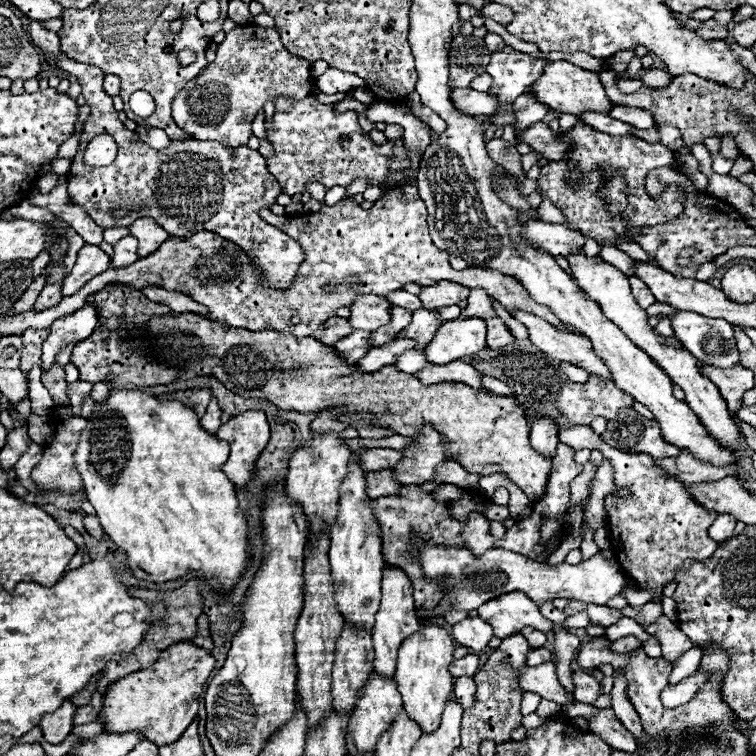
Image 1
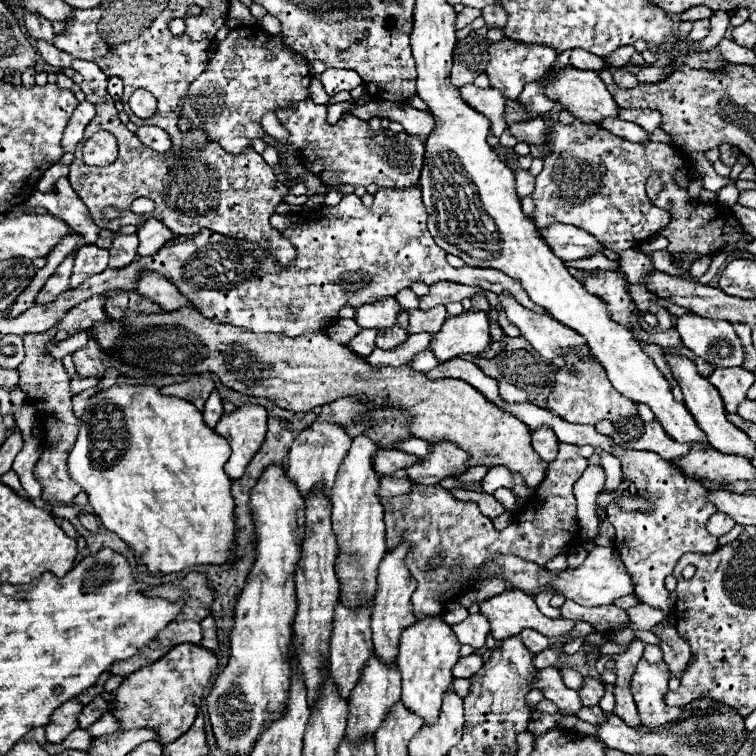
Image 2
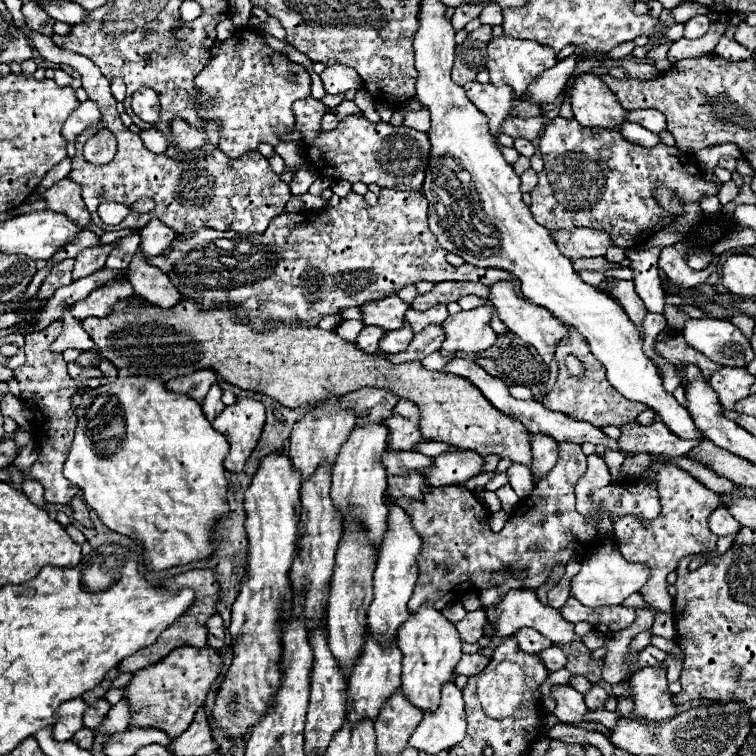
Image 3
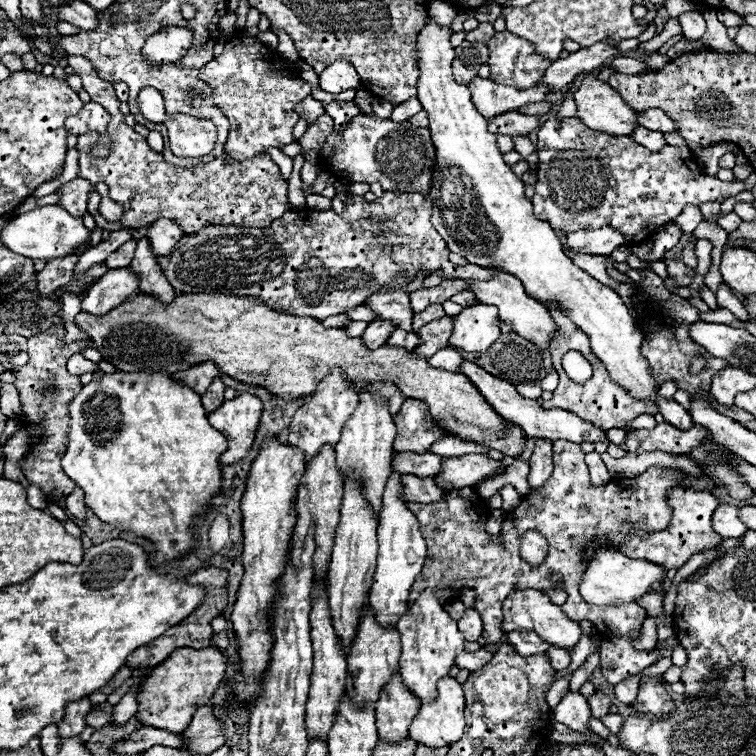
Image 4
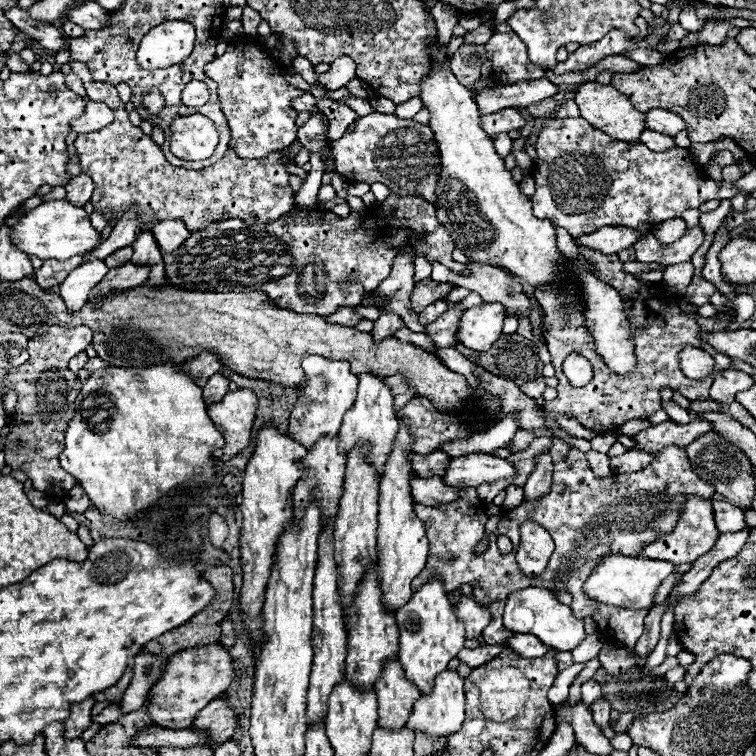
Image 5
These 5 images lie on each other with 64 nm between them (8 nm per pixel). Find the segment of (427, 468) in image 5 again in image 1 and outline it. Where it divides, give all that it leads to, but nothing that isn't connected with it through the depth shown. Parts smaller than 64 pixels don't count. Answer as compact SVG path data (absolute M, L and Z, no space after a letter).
M372 448L372 450L366 450L362 456L358 456L358 462L360 462L360 468L364 468L368 472L388 470L388 468L396 466L400 456L402 454L392 448Z

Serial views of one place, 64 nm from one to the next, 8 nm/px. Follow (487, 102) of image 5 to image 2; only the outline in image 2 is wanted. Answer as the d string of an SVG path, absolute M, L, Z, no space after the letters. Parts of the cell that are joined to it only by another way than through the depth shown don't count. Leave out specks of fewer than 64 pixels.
M468 84L468 86L460 88L460 96L470 108L489 118L492 122L492 134L500 137L506 128L502 114L507 99L504 98L502 92L496 92L494 88L476 88L474 84Z

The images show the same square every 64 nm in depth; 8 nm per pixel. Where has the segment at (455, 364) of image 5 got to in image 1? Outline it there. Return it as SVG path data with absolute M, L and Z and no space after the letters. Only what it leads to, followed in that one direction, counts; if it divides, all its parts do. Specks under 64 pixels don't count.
M406 350L398 356L398 360L394 362L394 366L406 374L412 374L412 372L418 372L422 366L426 366L426 356L424 352L416 352L416 350Z

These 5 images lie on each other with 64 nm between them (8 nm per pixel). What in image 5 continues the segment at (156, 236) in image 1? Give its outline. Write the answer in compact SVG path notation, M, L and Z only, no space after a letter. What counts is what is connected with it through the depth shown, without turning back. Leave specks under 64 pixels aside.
M160 220L154 224L152 234L160 252L164 254L174 252L190 236L190 232L184 224L180 224L180 220Z

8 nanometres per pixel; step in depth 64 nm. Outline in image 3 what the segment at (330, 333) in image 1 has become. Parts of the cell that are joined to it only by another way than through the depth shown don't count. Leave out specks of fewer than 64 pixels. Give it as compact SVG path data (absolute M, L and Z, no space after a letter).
M342 320L334 332L342 338L342 340L348 340L348 342L354 342L356 336L360 334L360 330L364 328L364 324L360 320Z

